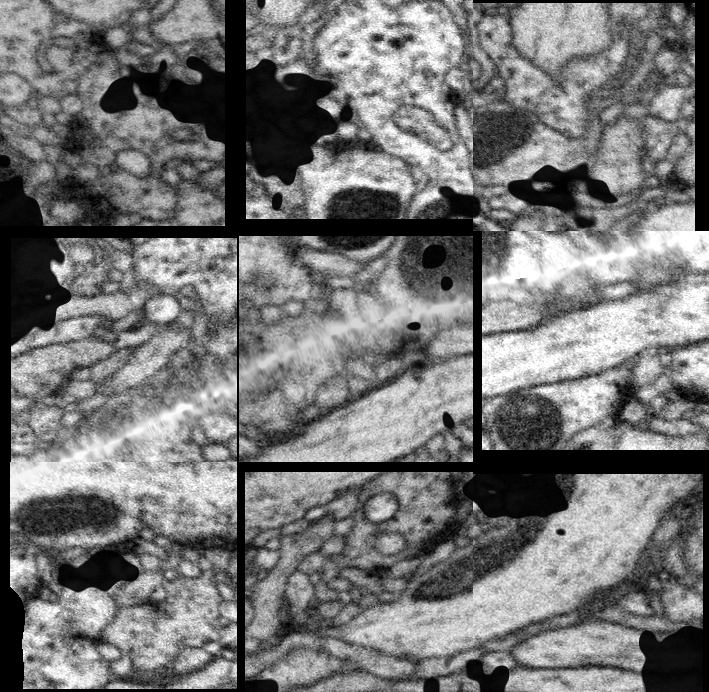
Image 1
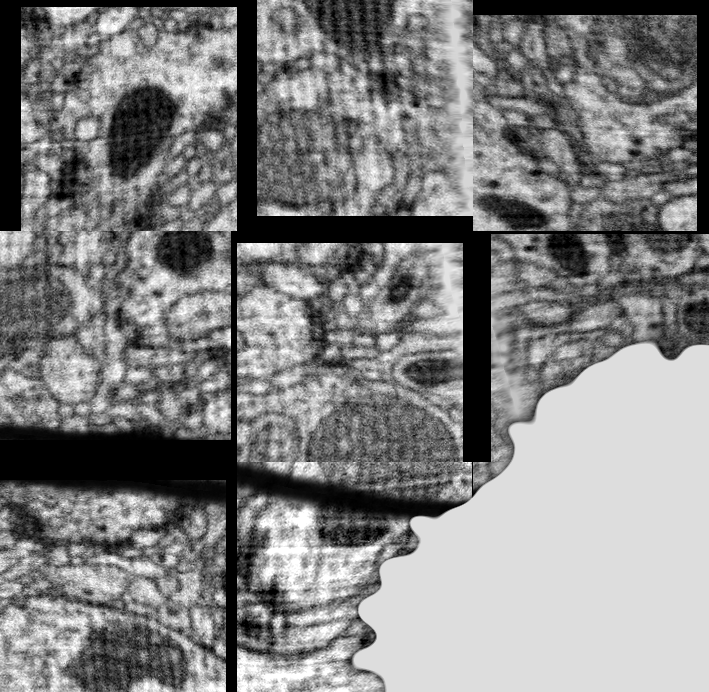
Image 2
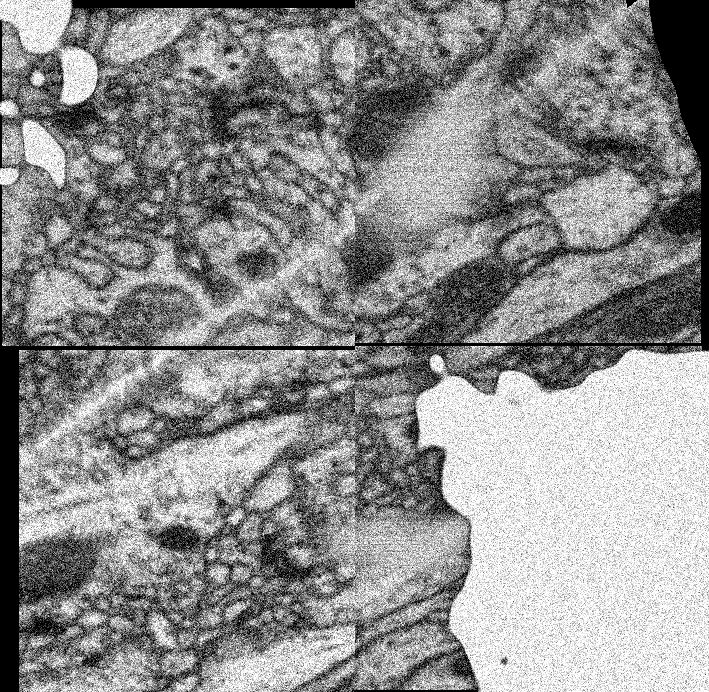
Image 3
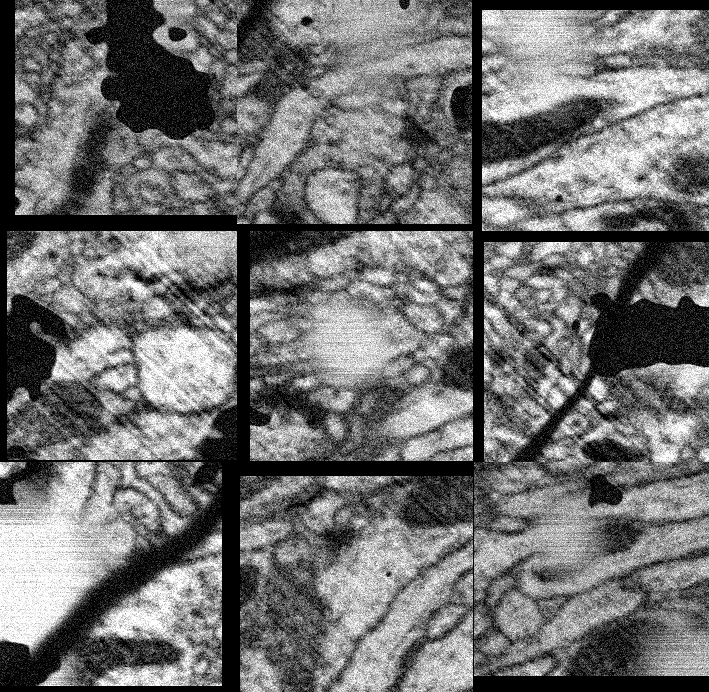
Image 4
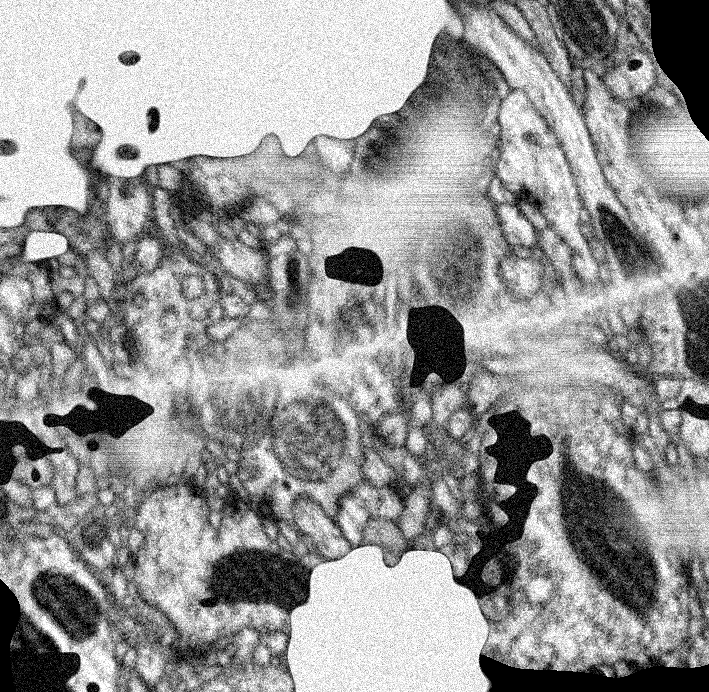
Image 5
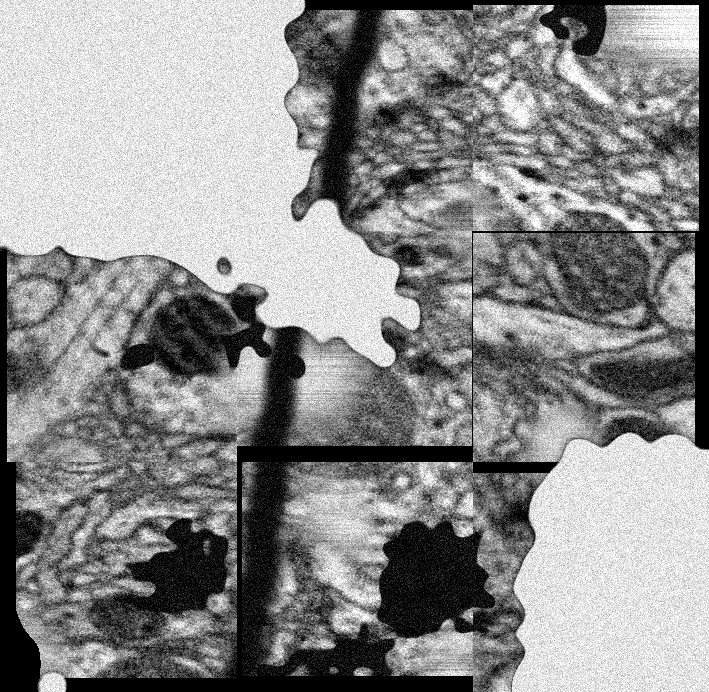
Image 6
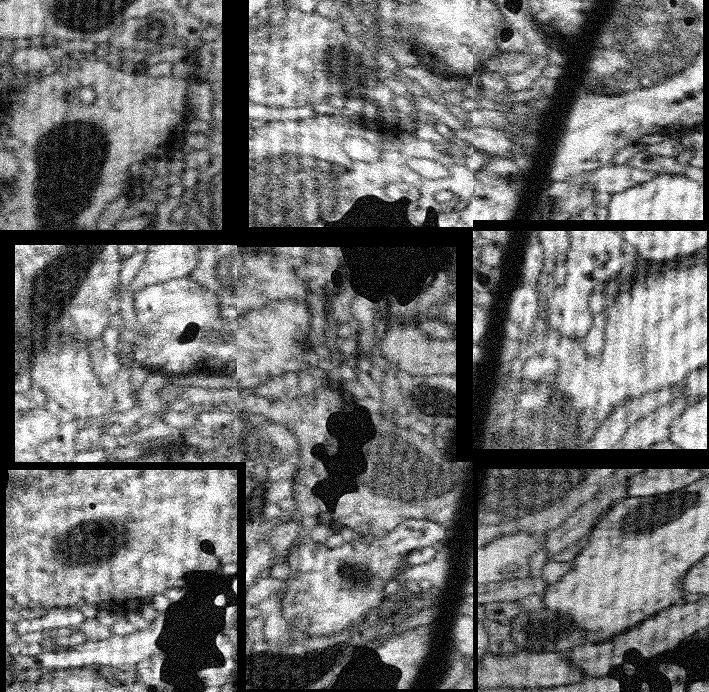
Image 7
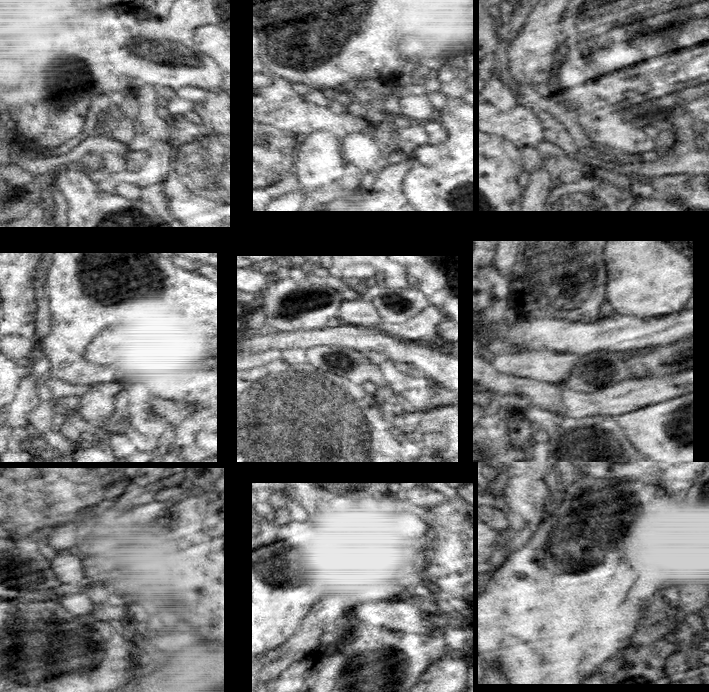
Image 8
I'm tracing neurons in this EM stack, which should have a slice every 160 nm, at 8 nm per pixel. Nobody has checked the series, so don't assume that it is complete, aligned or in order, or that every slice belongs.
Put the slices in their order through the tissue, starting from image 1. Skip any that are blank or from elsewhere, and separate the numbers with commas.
1, 3, 4, 5, 7, 2, 8, 6

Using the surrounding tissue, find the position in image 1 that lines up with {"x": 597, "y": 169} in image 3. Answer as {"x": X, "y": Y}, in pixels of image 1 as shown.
{"x": 678, "y": 222}

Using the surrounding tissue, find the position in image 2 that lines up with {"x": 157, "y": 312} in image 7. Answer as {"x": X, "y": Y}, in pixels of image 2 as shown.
{"x": 149, "y": 270}

